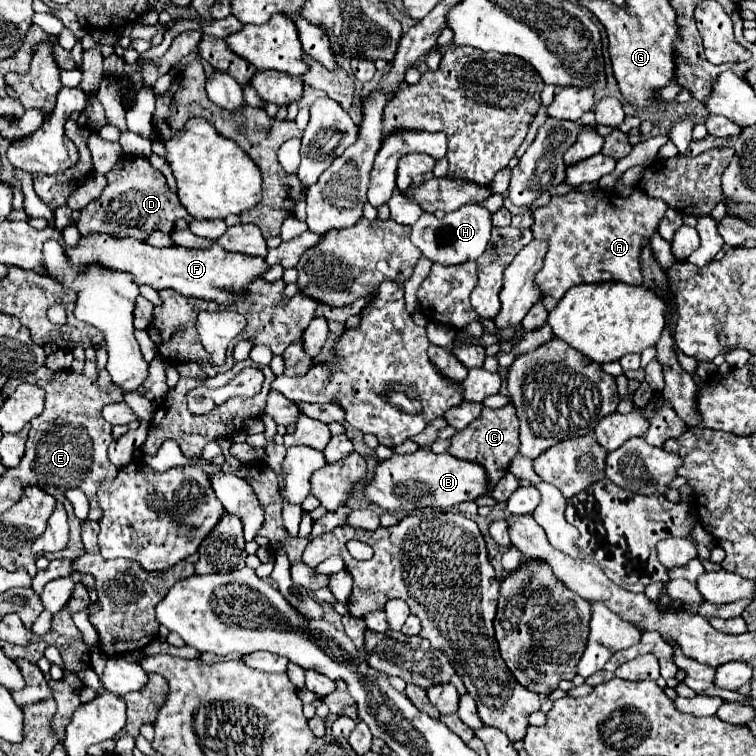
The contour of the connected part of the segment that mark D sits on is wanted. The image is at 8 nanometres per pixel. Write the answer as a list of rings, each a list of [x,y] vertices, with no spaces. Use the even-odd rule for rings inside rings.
[[[120,157],[120,161],[106,173],[108,185],[98,199],[90,201],[82,211],[76,227],[82,235],[108,233],[116,237],[136,237],[144,239],[152,231],[170,233],[174,229],[174,219],[188,215],[186,209],[178,205],[178,195],[170,191],[166,177],[154,169],[146,157]]]

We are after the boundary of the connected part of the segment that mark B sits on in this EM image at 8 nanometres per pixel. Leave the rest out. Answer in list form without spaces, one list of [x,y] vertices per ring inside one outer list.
[[[420,447],[412,455],[392,455],[376,465],[374,477],[362,485],[364,499],[390,513],[408,513],[414,509],[454,509],[464,501],[474,501],[488,491],[486,471],[470,461],[456,459],[448,453],[430,453]]]

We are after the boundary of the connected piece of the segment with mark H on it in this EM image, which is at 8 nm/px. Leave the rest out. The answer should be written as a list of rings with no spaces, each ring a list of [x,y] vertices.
[[[462,205],[460,209],[446,213],[442,219],[436,219],[432,213],[422,213],[420,219],[412,225],[410,241],[420,249],[422,257],[440,265],[460,265],[466,261],[476,261],[490,241],[492,219],[490,213],[480,205]]]

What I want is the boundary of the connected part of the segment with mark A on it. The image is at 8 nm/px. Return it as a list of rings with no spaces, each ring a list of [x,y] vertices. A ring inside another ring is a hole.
[[[636,189],[630,197],[606,193],[605,198],[595,191],[570,191],[562,197],[552,197],[546,207],[534,209],[532,233],[550,243],[544,265],[536,273],[538,287],[558,301],[570,287],[580,283],[620,281],[642,285],[640,251],[644,241],[658,229],[666,209],[664,201],[648,197],[642,189]]]

